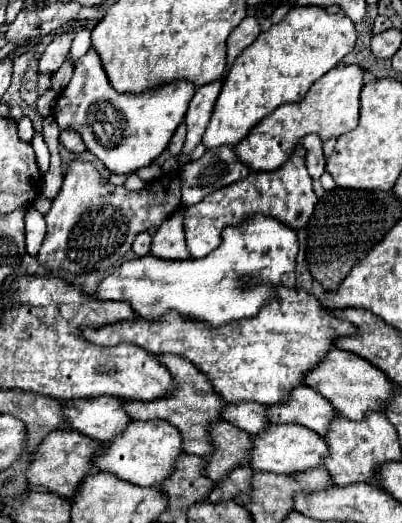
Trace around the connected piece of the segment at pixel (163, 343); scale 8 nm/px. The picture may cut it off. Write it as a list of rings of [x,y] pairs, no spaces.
[[[279,289],[277,299],[269,301],[267,307],[263,307],[255,317],[247,321],[235,321],[235,325],[223,325],[223,329],[207,329],[207,325],[199,325],[197,321],[187,321],[185,317],[179,317],[177,313],[169,313],[167,317],[161,317],[159,321],[147,321],[143,317],[137,317],[135,321],[119,321],[113,325],[105,325],[101,329],[85,329],[83,337],[89,337],[91,343],[99,345],[119,345],[119,343],[133,343],[143,347],[149,353],[161,355],[171,353],[189,359],[195,363],[203,373],[207,373],[213,379],[215,391],[229,403],[239,401],[255,401],[263,405],[279,405],[287,403],[293,389],[305,385],[307,373],[311,373],[335,347],[335,341],[339,337],[355,335],[355,327],[339,317],[331,317],[331,313],[325,313],[317,301],[315,295],[307,293],[305,289]]]

